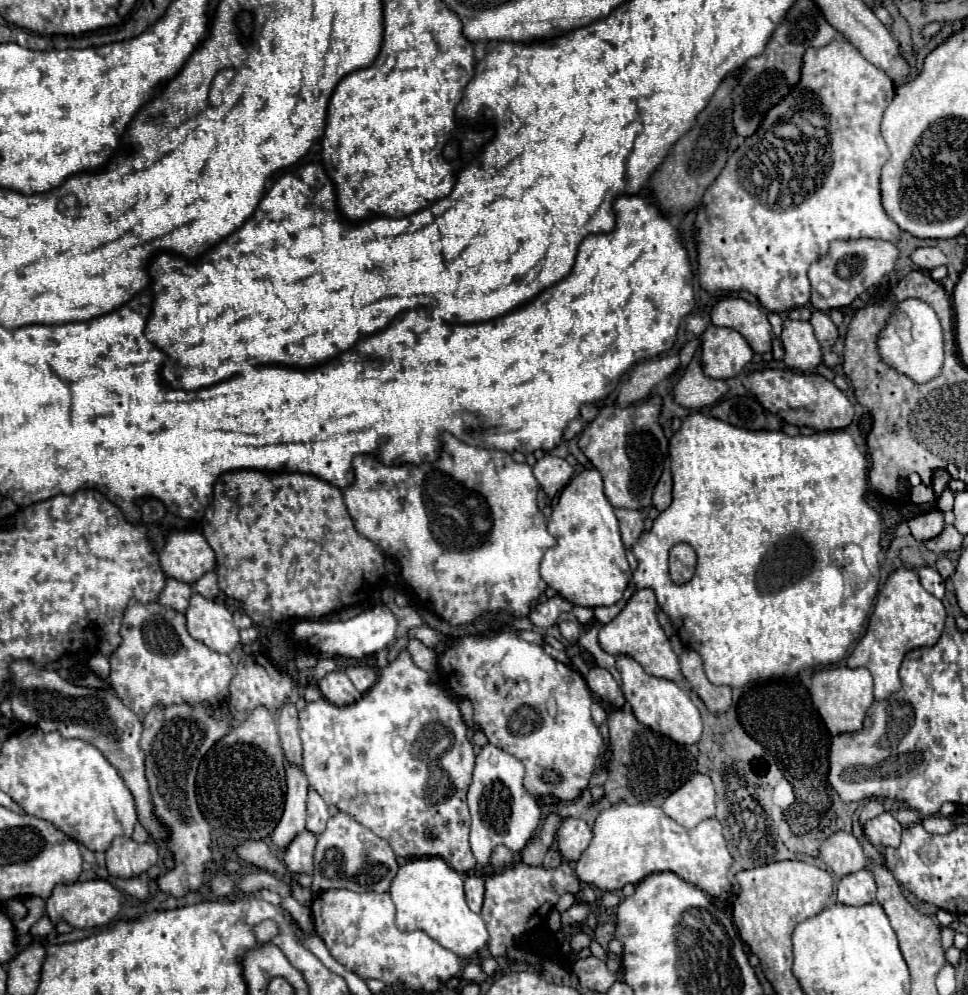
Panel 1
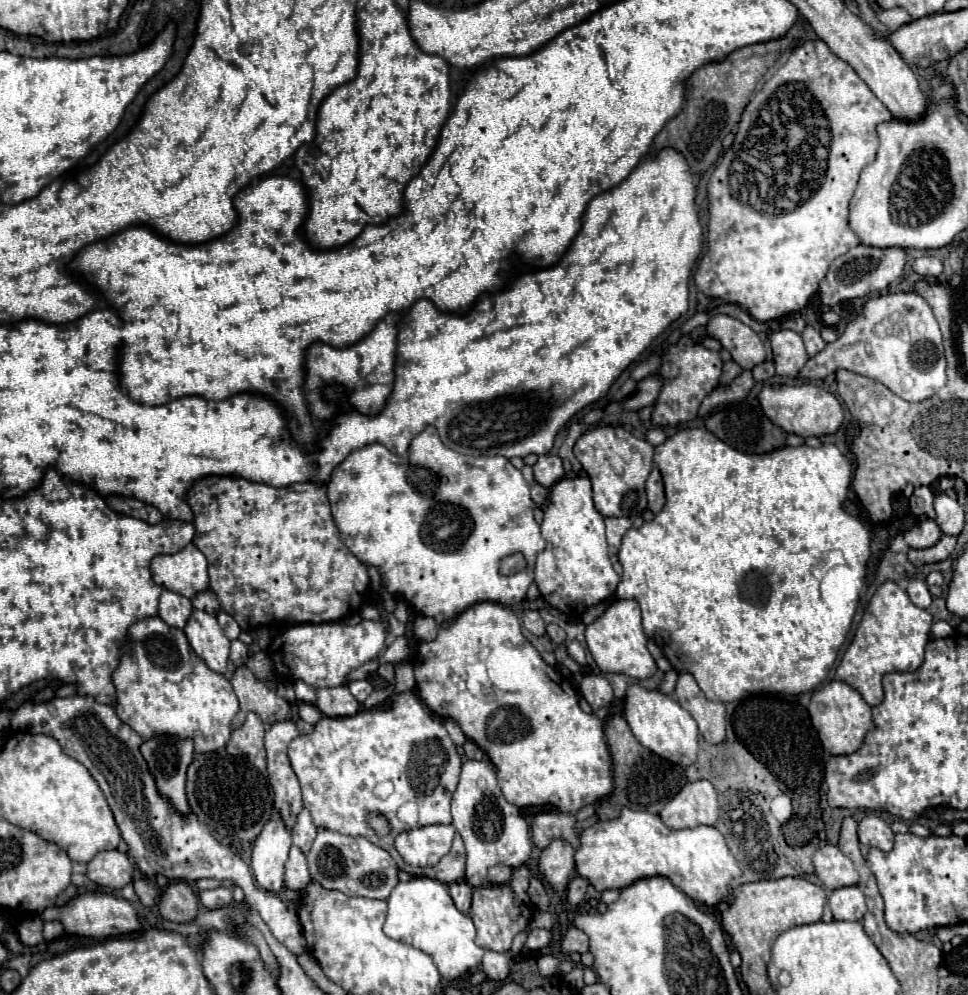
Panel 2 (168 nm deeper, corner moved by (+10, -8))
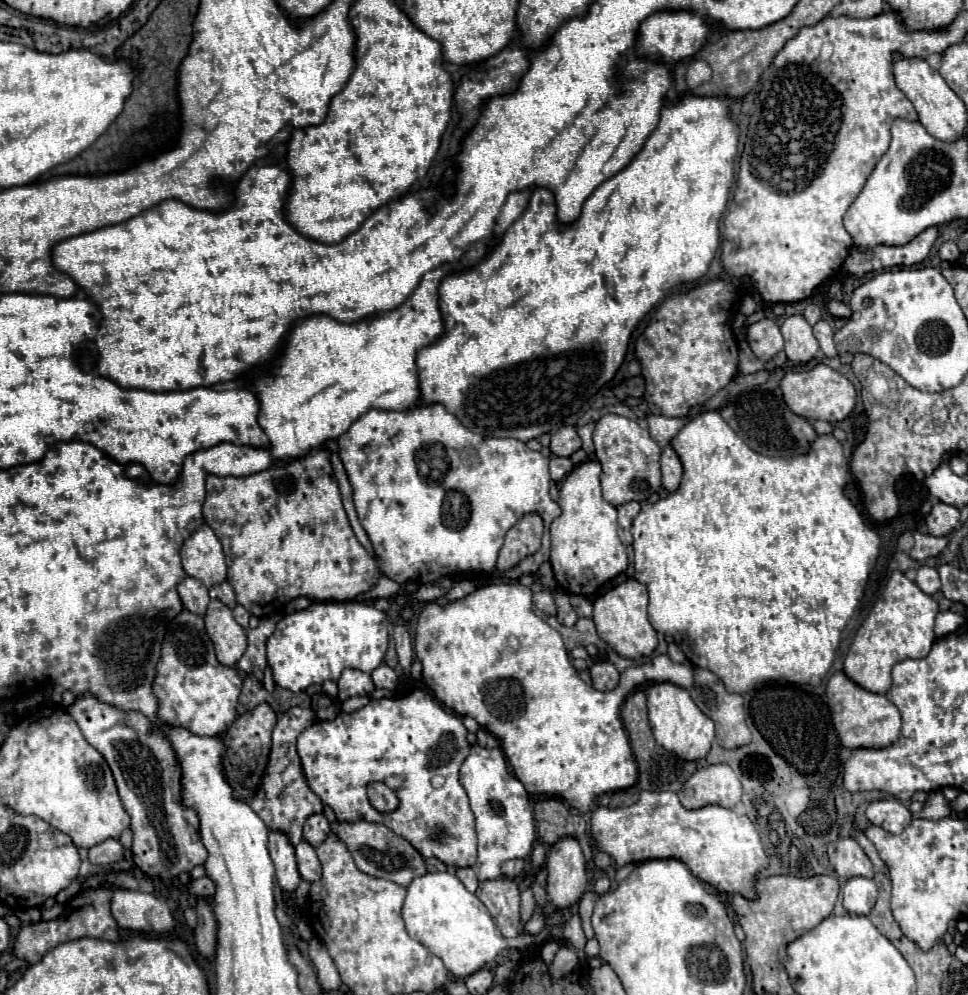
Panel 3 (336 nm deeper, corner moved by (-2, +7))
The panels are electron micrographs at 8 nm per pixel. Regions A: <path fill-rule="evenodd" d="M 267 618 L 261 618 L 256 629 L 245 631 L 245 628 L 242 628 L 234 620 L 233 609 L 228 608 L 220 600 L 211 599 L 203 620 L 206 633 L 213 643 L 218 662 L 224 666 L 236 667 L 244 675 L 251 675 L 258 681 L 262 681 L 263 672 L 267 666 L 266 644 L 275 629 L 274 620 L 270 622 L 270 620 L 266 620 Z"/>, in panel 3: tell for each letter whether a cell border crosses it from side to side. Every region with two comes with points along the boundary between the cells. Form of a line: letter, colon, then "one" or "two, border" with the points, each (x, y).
A: two, border (247, 631), (246, 647), (237, 660), (236, 666)

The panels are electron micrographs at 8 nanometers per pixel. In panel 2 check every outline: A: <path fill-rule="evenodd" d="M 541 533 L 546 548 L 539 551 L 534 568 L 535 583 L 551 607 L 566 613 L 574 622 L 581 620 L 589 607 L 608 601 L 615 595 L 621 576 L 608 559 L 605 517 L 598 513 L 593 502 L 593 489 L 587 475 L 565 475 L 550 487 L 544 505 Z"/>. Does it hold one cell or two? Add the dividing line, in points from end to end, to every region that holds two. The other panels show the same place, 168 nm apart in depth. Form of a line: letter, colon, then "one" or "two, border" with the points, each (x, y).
A: one

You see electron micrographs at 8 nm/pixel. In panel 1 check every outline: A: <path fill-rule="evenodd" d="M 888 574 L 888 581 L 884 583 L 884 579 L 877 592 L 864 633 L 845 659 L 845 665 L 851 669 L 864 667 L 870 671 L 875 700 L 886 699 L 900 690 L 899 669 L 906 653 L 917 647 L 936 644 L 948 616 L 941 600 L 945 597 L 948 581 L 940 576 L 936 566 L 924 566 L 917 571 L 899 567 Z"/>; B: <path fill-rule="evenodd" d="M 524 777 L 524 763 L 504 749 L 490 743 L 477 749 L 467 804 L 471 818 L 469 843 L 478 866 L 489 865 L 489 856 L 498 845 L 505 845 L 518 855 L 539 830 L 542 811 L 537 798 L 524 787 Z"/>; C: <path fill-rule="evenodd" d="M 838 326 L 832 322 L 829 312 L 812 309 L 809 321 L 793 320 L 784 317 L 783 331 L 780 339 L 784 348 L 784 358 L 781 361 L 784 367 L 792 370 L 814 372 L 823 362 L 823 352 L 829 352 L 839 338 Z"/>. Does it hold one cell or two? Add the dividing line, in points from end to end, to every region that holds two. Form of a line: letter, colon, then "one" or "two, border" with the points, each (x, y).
A: two, border (916, 571), (920, 583), (940, 600)
B: one
C: two, border (809, 321), (819, 347), (823, 351)

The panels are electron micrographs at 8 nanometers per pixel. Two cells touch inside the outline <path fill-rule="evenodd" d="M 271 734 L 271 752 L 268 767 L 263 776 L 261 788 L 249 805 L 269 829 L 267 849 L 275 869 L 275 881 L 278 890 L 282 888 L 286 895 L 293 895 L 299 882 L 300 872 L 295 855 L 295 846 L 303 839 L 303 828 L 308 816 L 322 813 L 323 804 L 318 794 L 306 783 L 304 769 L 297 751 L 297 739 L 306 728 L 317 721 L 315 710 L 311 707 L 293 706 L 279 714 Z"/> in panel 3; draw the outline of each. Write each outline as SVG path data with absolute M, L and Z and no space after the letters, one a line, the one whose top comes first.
M293 706L279 714L271 734L271 752L268 767L263 776L261 788L249 805L261 818L269 830L285 832L294 847L303 839L303 828L308 816L322 813L323 804L318 794L306 783L304 769L297 751L297 739L306 728L317 721L315 710L311 707Z
M269 830L268 839L267 849L275 869L276 886L278 890L282 888L284 892L289 892L286 895L293 895L301 882L295 847L290 843L288 835L279 830Z

